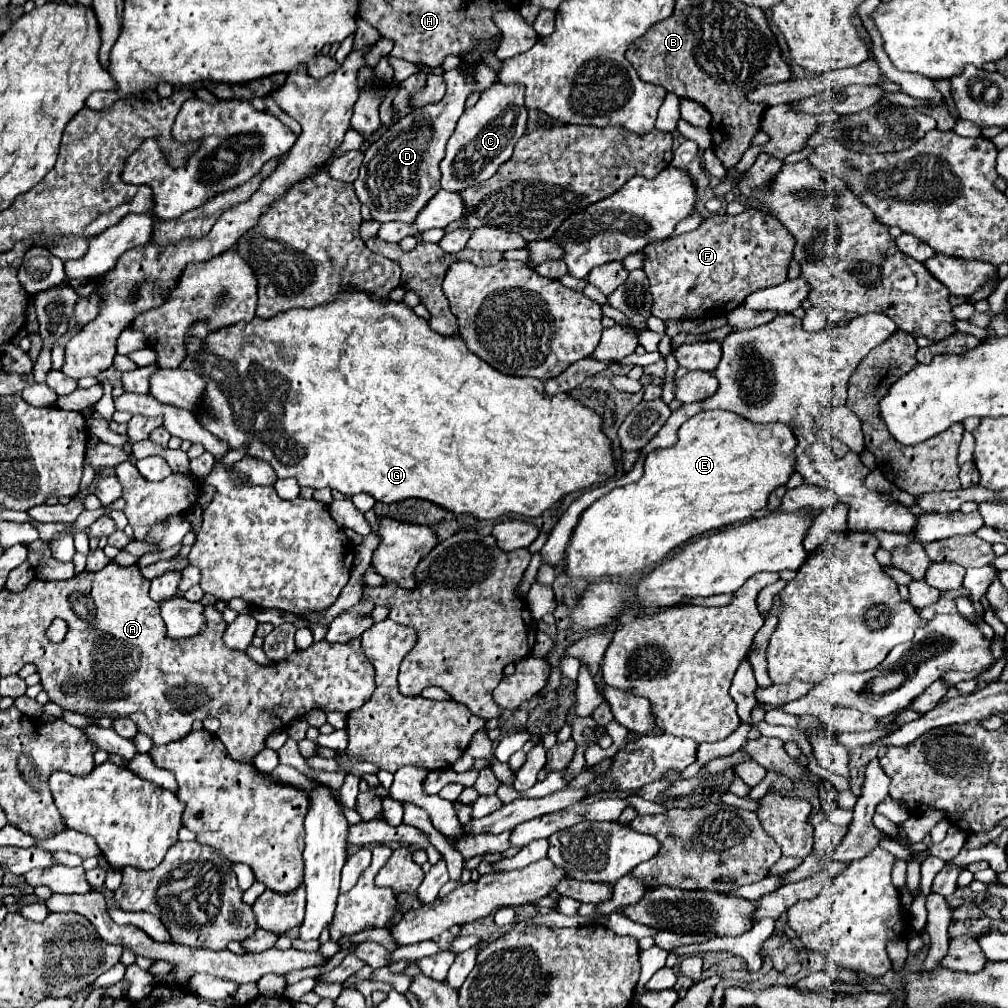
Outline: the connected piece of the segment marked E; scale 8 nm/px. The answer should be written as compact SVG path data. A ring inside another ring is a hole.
M729 411L697 413L681 425L679 441L673 447L655 449L647 455L645 473L637 483L613 489L583 511L565 551L565 569L569 577L629 579L665 559L669 551L683 545L687 539L749 519L767 505L767 497L773 489L787 485L795 471L795 447L797 439L785 423L757 425Z

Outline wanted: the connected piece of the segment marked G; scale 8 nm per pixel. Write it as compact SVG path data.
M355 291L349 293L341 293L337 295L337 301L335 303L327 303L327 305L321 305L321 307L313 307L313 309L291 309L291 311L285 311L285 313L279 313L271 319L259 319L255 317L251 323L237 323L237 325L231 325L231 327L225 327L225 329L219 329L219 331L213 331L205 341L201 339L189 339L189 345L187 345L187 359L183 361L181 365L183 369L193 369L197 371L201 377L205 377L207 381L207 391L205 391L205 397L203 397L203 407L205 411L211 415L207 419L203 419L203 427L207 427L213 435L217 435L219 439L227 441L231 445L231 449L237 449L239 445L243 443L249 443L249 451L247 455L255 457L255 459L263 459L267 463L271 463L271 467L275 469L277 477L279 479L285 479L285 477L295 477L299 481L301 487L311 487L311 489L323 489L323 487L329 487L329 489L335 489L347 497L351 495L357 495L357 493L369 493L375 501L383 501L383 503L397 503L397 501L403 501L403 499L409 499L409 497L417 497L417 499L425 499L425 501L431 501L455 515L471 515L475 519L499 519L507 513L517 513L517 515L523 515L523 517L541 517L543 511L547 511L551 505L555 505L559 499L563 499L567 493L573 493L573 491L583 491L591 485L599 485L603 483L605 479L613 477L615 475L615 459L613 459L613 447L611 447L611 441L605 433L601 433L601 417L591 411L589 407L581 405L577 399L565 395L565 393L559 393L559 395L545 395L543 393L543 381L541 379L533 379L533 377L511 377L511 375L503 375L499 373L497 369L493 369L491 365L487 365L485 361L481 361L475 353L471 353L465 345L465 341L459 337L459 335L453 335L453 337L441 337L437 335L435 331L429 329L427 321L417 317L405 303L395 303L395 301L389 301L389 303L381 303L373 297L369 297L367 293L363 291Z

